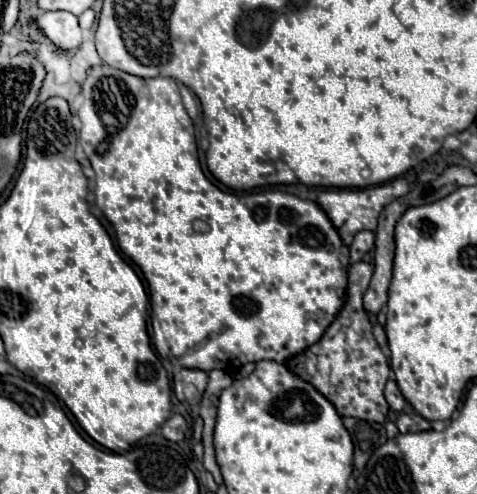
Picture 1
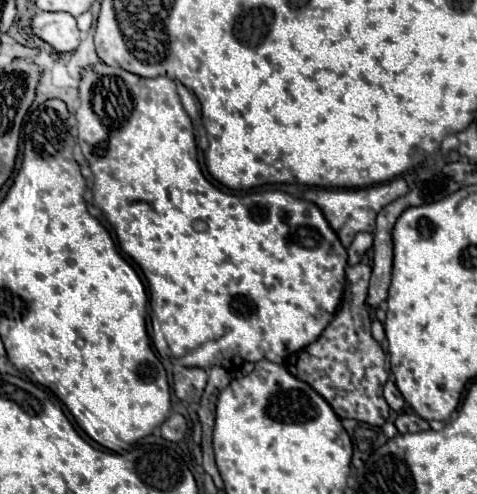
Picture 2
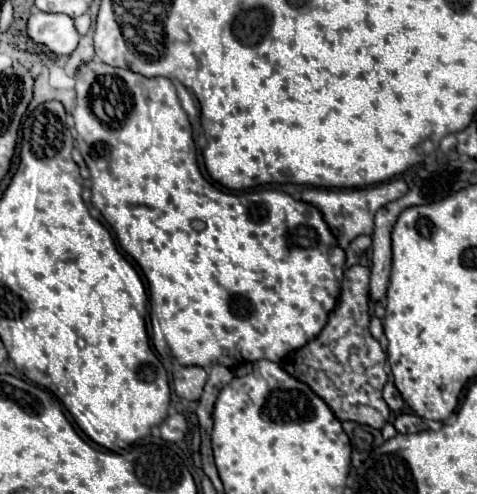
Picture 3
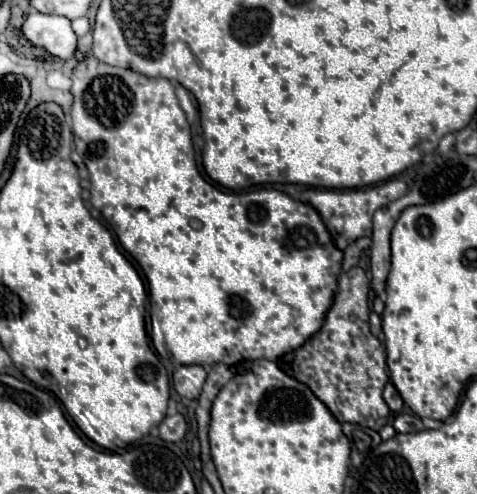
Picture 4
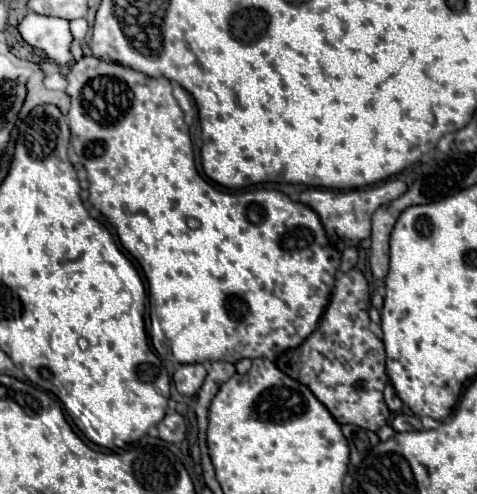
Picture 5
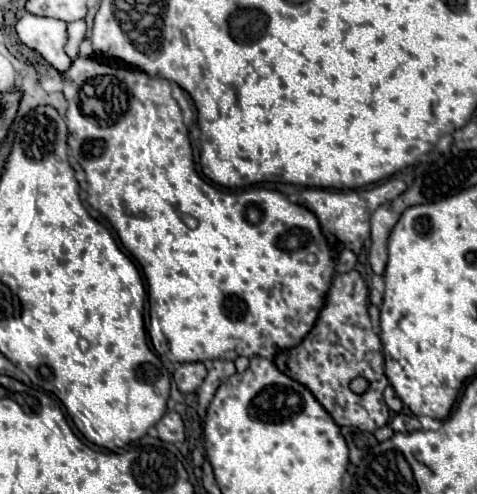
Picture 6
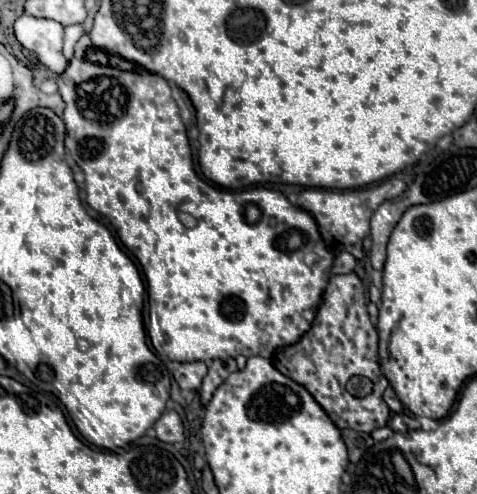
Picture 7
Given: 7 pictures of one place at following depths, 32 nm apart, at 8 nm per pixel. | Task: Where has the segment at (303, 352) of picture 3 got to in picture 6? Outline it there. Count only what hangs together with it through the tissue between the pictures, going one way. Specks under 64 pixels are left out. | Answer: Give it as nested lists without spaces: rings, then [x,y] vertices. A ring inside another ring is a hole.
[[[356,270],[336,274],[332,278],[326,302],[314,328],[298,346],[282,350],[274,358],[274,364],[280,372],[304,384],[340,428],[352,426],[364,432],[374,432],[376,428],[388,424],[390,410],[382,398],[382,392],[388,386],[388,378],[382,368],[382,344],[370,324],[368,288]],[[356,376],[370,380],[370,390],[362,396],[350,392],[348,388],[350,380]]]

